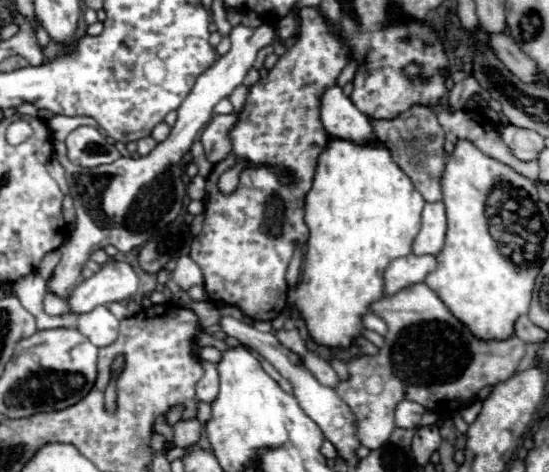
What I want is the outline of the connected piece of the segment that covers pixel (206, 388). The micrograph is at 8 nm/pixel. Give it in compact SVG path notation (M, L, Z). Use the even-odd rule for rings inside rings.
M201 361L201 365L203 365L205 373L197 383L197 399L211 403L219 393L219 375L217 375L217 369L215 369L213 363Z

